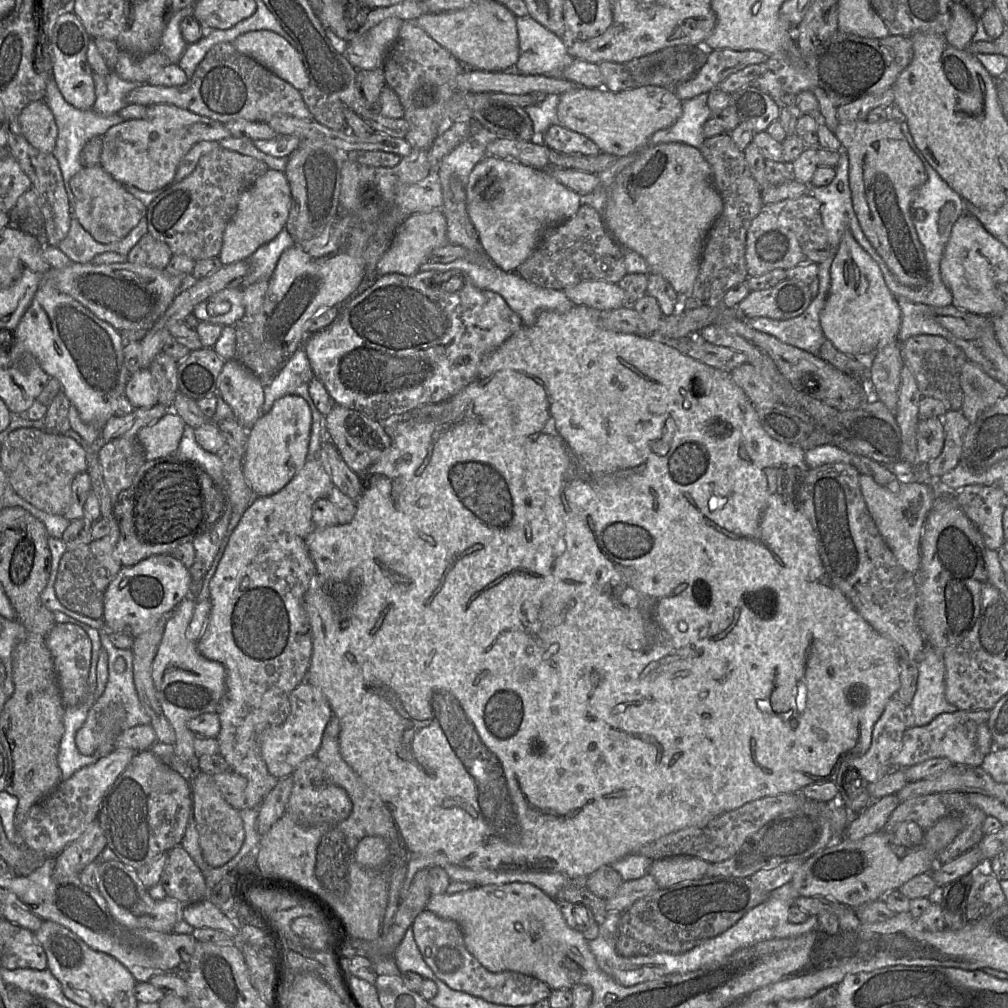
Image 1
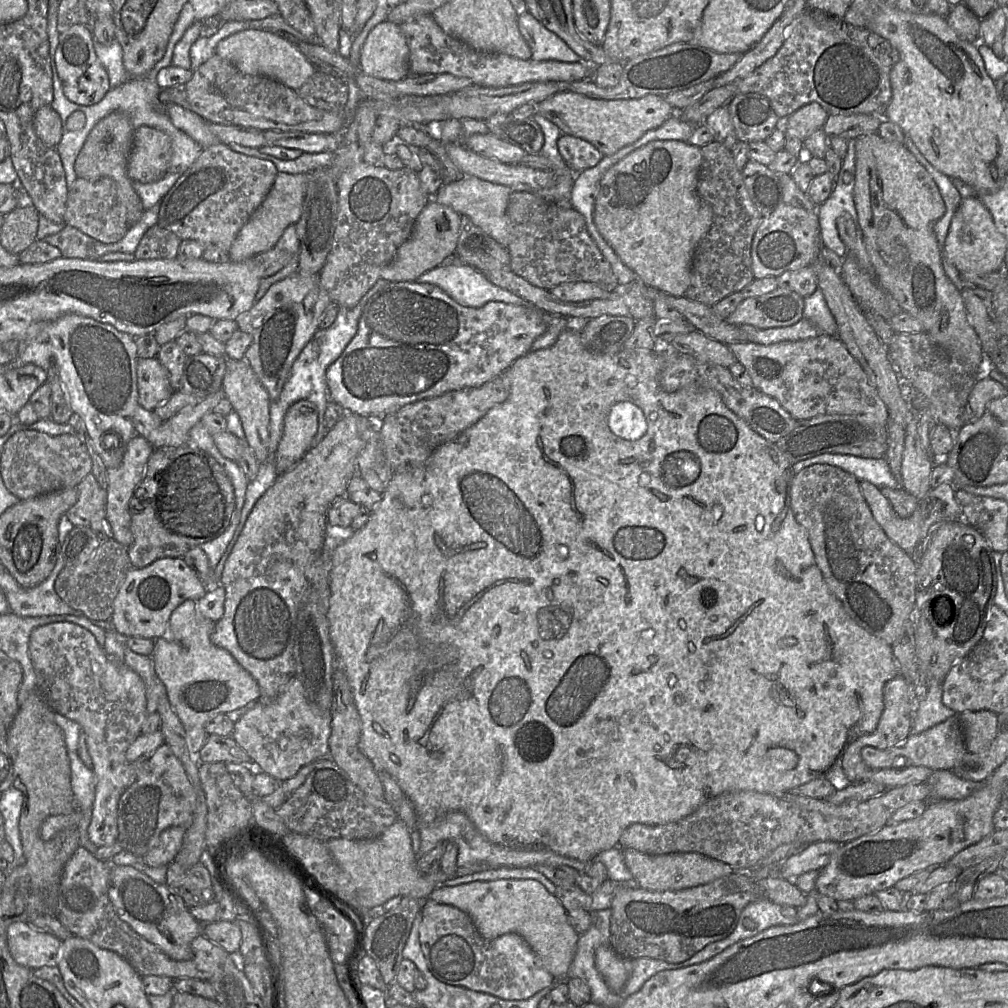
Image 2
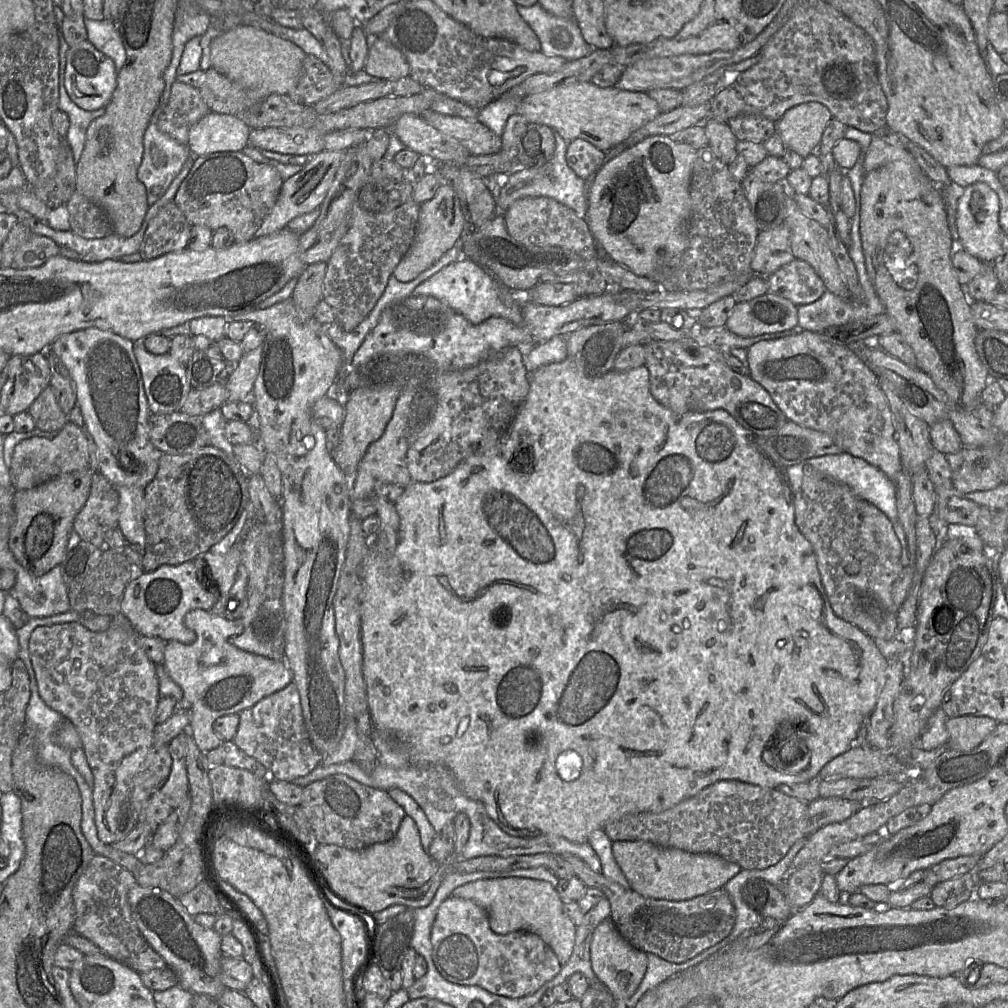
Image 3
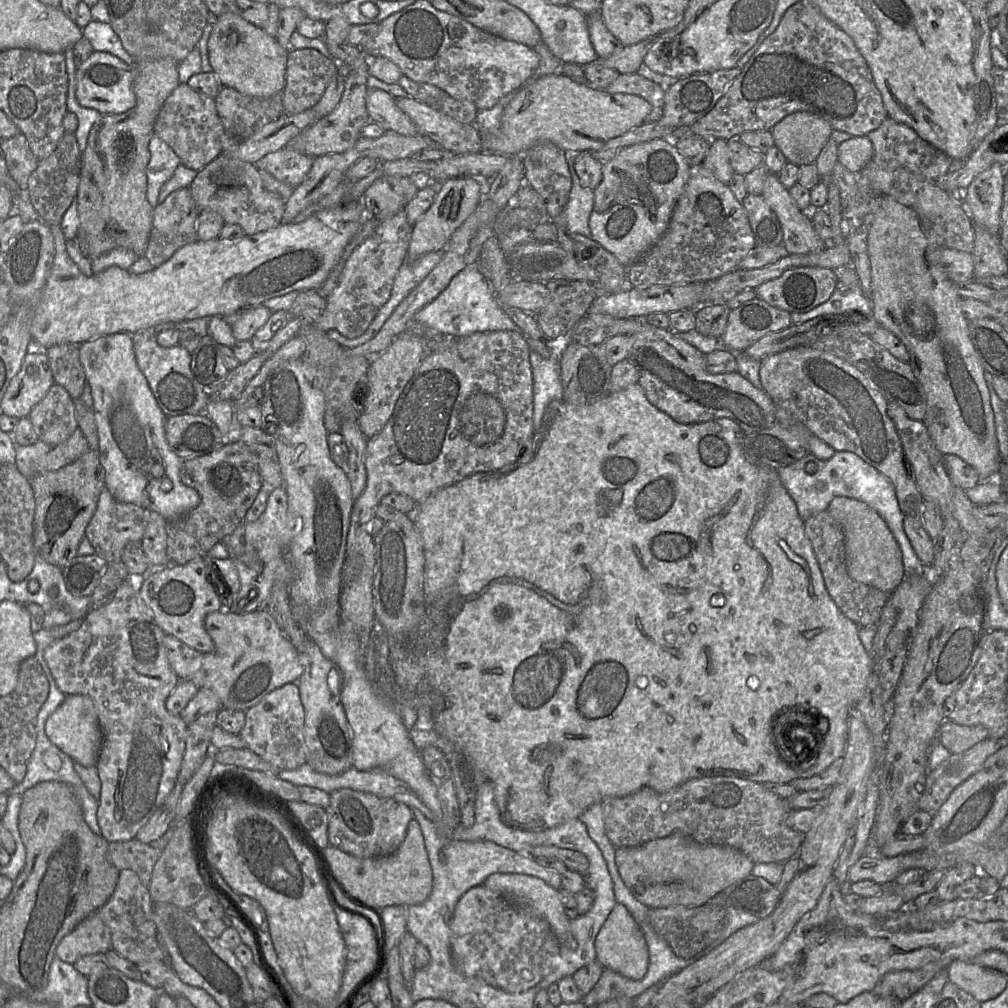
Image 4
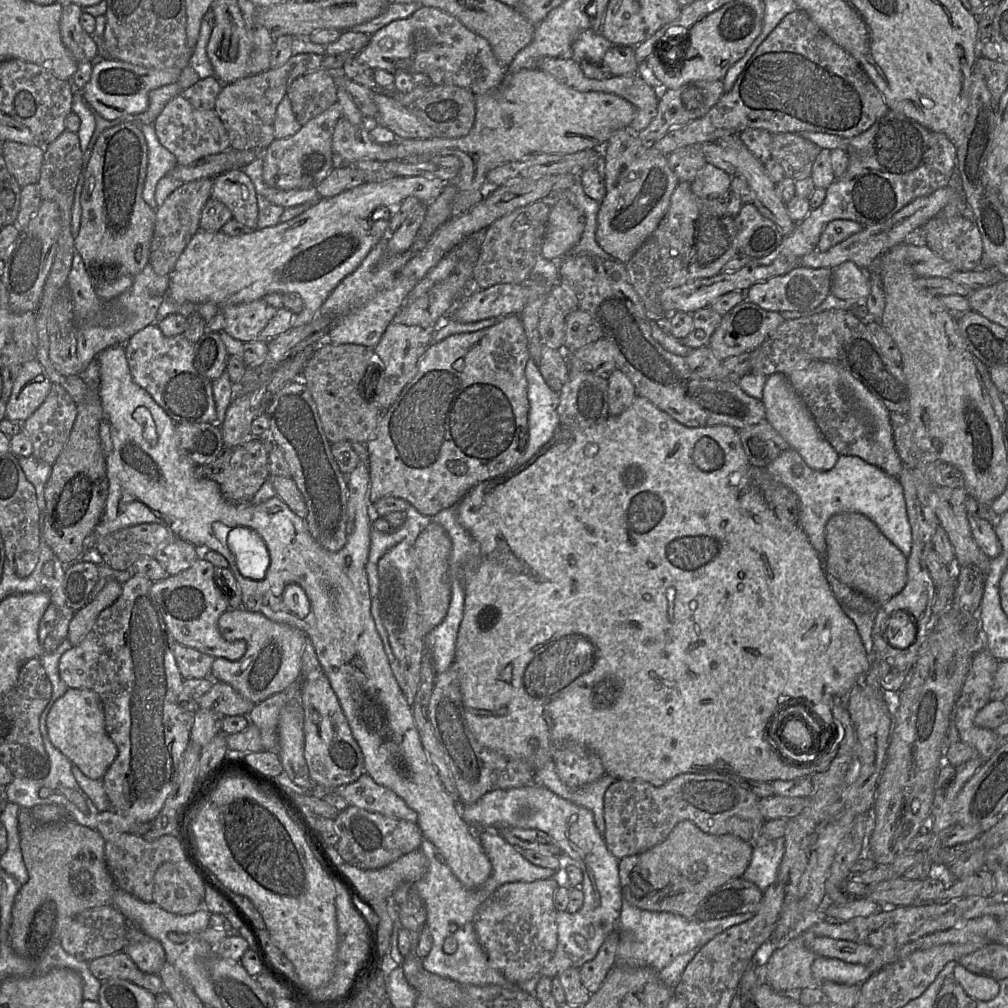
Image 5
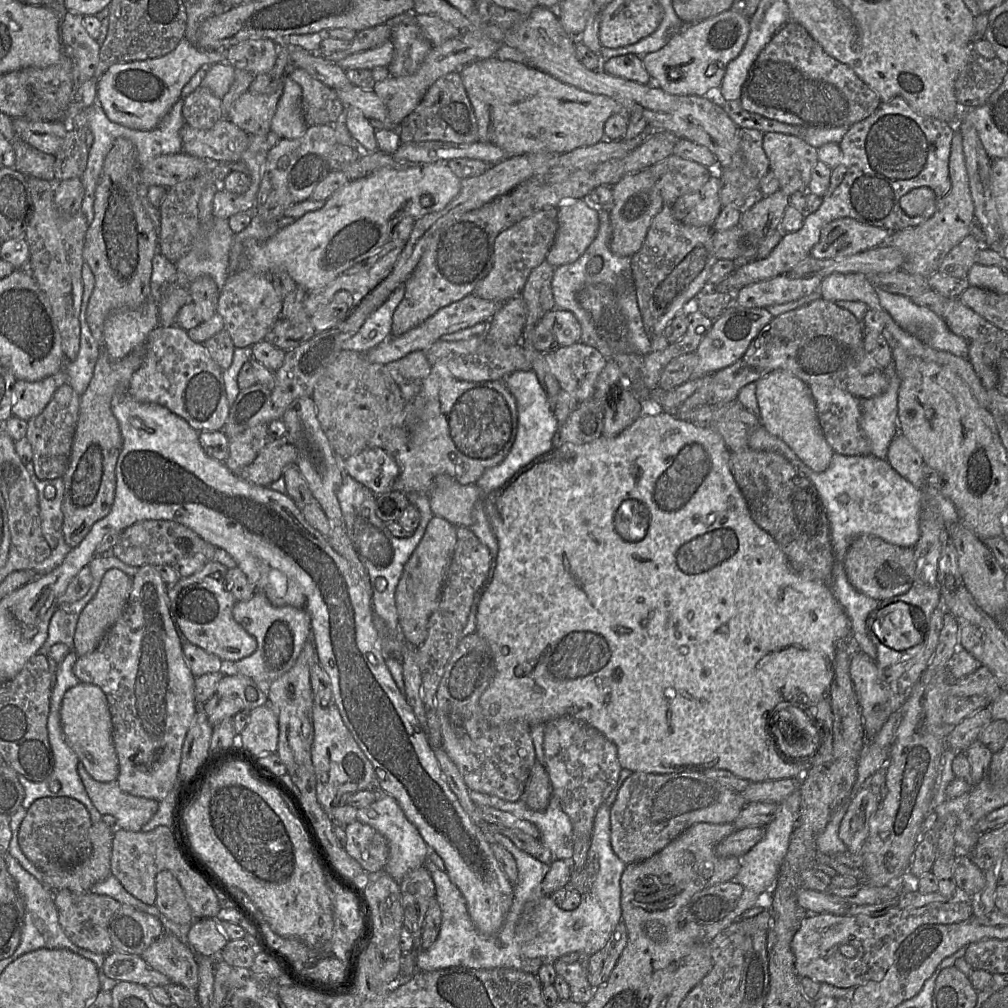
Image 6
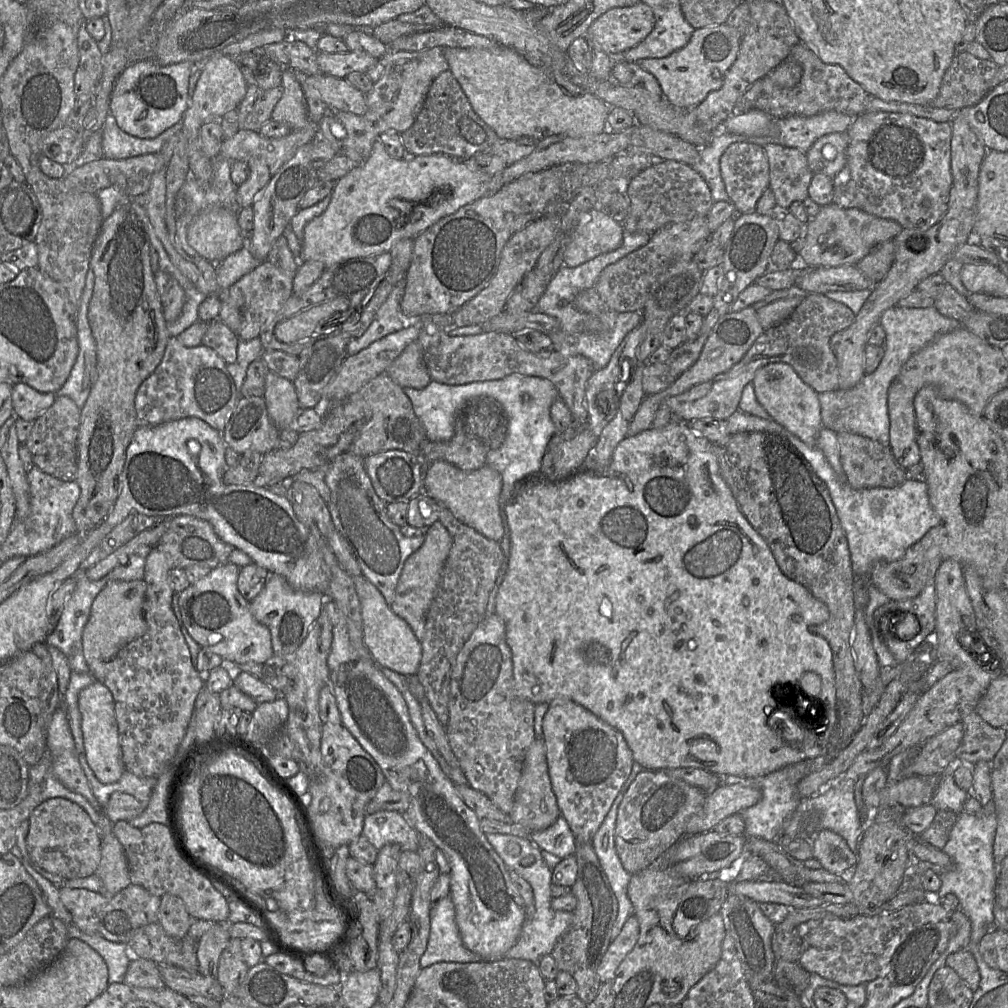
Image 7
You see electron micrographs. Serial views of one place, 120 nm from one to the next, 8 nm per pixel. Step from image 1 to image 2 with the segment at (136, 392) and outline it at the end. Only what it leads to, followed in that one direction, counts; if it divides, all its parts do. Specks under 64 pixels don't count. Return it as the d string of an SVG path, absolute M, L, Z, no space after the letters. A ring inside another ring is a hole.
M157 358L137 360L137 388L139 405L153 411L174 393L167 370Z

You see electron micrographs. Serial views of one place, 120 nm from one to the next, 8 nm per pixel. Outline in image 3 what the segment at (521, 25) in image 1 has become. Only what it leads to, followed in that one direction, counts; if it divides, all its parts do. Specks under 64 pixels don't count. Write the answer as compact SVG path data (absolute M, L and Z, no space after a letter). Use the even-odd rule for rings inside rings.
M538 2L533 6L516 6L519 15L537 35L541 52L550 57L578 60L594 48L586 43L574 18L562 18L547 12Z

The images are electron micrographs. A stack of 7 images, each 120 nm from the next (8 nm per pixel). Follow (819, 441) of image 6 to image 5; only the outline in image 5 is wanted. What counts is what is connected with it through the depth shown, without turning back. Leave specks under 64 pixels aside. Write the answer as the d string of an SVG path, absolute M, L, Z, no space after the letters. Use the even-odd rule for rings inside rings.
M775 373L767 377L762 395L766 420L783 437L789 447L797 451L804 462L817 471L832 469L839 454L820 432L811 412L791 386L787 375Z

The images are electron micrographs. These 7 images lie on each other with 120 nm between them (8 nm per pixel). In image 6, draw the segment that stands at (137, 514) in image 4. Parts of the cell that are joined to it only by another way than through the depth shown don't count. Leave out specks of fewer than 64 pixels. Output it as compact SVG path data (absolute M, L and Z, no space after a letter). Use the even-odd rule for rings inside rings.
M143 520L124 530L111 554L127 565L142 567L149 564L169 565L194 556L203 556L206 561L214 561L217 547L208 543L190 528L169 520Z

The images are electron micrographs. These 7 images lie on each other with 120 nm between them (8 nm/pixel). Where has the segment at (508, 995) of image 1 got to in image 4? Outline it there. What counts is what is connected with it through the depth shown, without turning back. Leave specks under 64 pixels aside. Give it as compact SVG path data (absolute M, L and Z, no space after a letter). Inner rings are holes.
M484 885L469 889L455 906L450 921L451 961L455 970L481 978L507 993L533 988L558 965L560 944L548 922L529 910L520 910Z

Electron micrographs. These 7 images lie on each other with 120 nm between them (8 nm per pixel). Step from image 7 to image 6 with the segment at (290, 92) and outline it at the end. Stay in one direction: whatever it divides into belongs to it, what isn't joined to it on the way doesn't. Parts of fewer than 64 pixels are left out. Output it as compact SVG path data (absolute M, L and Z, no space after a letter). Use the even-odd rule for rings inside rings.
M288 74L283 80L283 93L271 120L271 130L280 139L298 138L308 128L301 107L302 89Z

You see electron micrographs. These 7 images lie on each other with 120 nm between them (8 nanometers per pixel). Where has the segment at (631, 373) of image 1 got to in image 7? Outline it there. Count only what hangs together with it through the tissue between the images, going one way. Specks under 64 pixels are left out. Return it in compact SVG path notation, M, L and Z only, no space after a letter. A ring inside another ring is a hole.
M680 422L663 428L651 427L635 436L626 436L616 446L611 463L606 468L583 466L576 474L561 481L547 480L540 475L539 472L520 479L514 485L510 498L504 506L504 512L507 516L510 529L511 546L508 568L496 596L495 613L502 618L506 626L506 641L512 652L514 688L519 696L531 701L533 704L549 704L555 699L566 698L582 705L623 734L632 751L634 761L639 763L645 770L656 771L672 768L698 768L714 773L723 779L733 780L759 779L786 766L806 761L806 757L796 757L796 751L804 746L805 743L790 744L785 741L779 734L779 731L776 730L776 724L781 723L781 707L789 707L795 715L799 714L799 705L797 703L798 700L800 700L800 691L820 691L817 705L811 704L811 706L817 707L810 710L806 708L803 711L803 713L811 716L816 722L817 719L821 719L821 722L815 723L809 728L810 730L821 728L821 731L815 731L817 740L824 735L824 731L827 729L830 720L837 722L832 650L828 642L822 636L813 633L812 630L815 626L822 624L829 618L829 610L823 602L816 599L804 586L790 580L781 572L769 546L740 511L729 487L721 477L718 461L713 452L713 443L705 437L695 433L689 427L688 423Z

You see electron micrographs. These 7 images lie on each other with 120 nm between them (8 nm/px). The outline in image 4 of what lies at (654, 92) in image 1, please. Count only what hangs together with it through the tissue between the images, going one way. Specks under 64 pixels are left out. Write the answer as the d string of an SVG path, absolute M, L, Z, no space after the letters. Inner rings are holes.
M558 72L530 79L520 88L521 90L505 107L499 128L492 132L479 131L481 152L521 156L524 151L541 141L551 142L563 151L598 150L610 139L622 136L642 125L652 108L649 102L639 96L611 94L604 90L594 89Z

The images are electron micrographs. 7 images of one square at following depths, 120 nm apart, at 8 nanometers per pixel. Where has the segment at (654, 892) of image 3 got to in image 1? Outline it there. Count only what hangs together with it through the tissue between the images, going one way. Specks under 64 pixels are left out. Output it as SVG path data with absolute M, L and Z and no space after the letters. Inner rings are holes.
M674 856L653 860L648 874L665 889L688 880L706 877L710 863L695 856Z

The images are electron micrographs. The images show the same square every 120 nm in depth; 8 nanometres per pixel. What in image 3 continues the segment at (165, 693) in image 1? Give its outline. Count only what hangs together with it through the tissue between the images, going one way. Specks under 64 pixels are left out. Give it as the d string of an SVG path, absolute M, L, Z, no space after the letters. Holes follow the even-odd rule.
M194 609L185 615L184 623L186 627L196 633L196 640L191 644L184 644L176 640L167 641L163 666L183 691L179 707L190 713L189 731L194 742L201 751L208 752L223 742L213 729L213 723L217 718L229 714L239 714L252 707L265 696L288 685L293 680L293 673L285 659L275 660L249 653L230 643L232 637L240 635L244 630L241 618L227 619L204 609Z

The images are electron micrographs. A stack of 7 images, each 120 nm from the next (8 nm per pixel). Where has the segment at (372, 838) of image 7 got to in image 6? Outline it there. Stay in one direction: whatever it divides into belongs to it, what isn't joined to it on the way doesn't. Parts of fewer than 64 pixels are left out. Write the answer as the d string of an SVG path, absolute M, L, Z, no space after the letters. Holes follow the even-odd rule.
M381 791L375 802L367 807L359 808L357 820L371 826L385 838L389 856L382 870L388 873L398 884L410 870L423 865L426 859L427 845L415 826L406 818L397 801L389 794Z

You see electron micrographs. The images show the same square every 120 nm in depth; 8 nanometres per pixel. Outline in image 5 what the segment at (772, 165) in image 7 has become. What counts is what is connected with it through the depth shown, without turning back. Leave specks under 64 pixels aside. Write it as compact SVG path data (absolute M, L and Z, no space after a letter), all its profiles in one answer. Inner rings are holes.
M796 133L772 135L771 158L784 169L785 177L794 181L811 176L812 165L820 147Z

